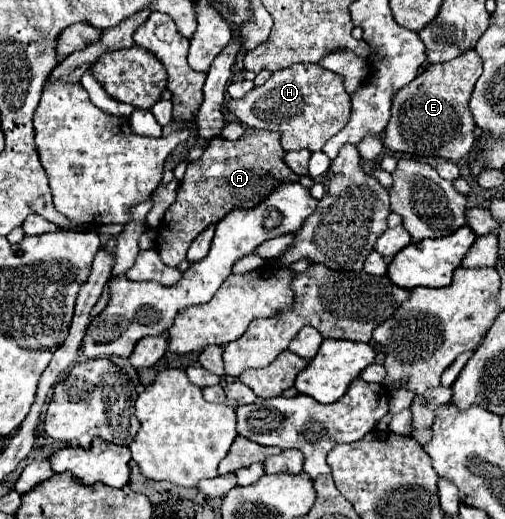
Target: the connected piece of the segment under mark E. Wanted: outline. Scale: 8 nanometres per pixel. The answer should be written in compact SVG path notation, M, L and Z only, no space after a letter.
M469 49L465 55L459 55L447 63L429 65L393 97L391 119L385 129L385 147L423 157L443 157L451 161L465 159L477 141L467 103L481 71L481 57L475 49Z

